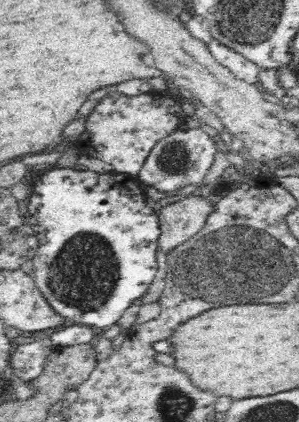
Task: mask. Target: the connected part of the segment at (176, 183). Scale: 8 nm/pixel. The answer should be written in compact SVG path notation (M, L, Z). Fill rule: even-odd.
M192 128L184 132L176 130L157 141L137 177L143 185L151 185L155 191L171 195L187 185L202 185L205 175L215 161L215 155L217 155L215 141L212 141L201 128Z

